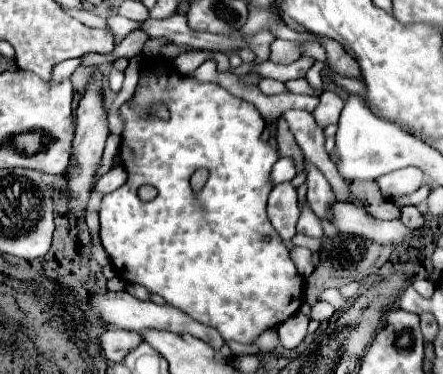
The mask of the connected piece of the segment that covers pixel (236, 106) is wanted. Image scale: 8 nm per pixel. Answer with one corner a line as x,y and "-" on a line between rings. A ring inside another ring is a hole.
150,60
148,64
150,64
150,68
144,66
146,78
140,78
133,97
120,108
120,116
124,120
122,156
124,156
124,160
128,160
122,166
128,172
128,180
118,190
106,194
104,200
102,200
102,210
100,210
100,238
102,238
102,246
108,252
112,264
116,266
118,276
124,278
126,282
146,286
150,292
162,296
170,306
186,312
190,318
194,318
194,320
198,320
198,322
202,322
206,326
216,328
226,342
228,340
236,340
236,342
242,342
242,344
252,344
252,340
258,334
262,334
264,330
270,330
270,328
282,324
292,314
296,314
300,304
302,304
302,300
304,300
304,278
294,268
294,264
292,264
292,260
288,256
288,248
282,244
278,232
274,230
274,226
270,224
270,220
266,216
266,198
268,198
268,194
272,190
268,178
270,178
272,164
278,160
278,154
276,154
272,144
262,140
264,120
262,120
260,112
256,110
256,106
252,106
246,100
240,100
240,98
232,96
228,90
224,90
218,84
212,84
212,82
200,84
200,82
196,82
192,78
180,76
176,70
172,70
170,65
165,64
163,67
163,62
158,65
158,60
-
158,102
164,103
168,110
170,110
170,120
158,120
156,116
150,114
152,106
-
198,168
206,168
210,176
208,176
208,180
204,184
202,192
196,196
196,194
192,194
192,188
190,188
190,176
-
144,184
150,184
150,186
154,186
158,190
158,196
152,202
142,202
138,198
138,188
144,186

